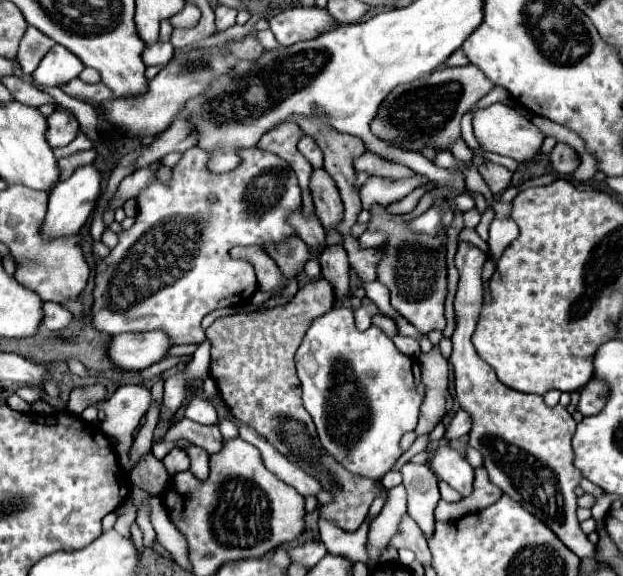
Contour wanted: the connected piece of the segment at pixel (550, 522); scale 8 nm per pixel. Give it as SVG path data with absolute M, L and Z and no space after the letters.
M459 244L455 254L455 266L459 270L459 286L453 300L455 310L455 332L451 336L453 354L451 364L455 372L455 394L463 410L467 410L473 418L473 428L469 432L469 444L483 454L485 470L493 484L497 484L507 496L519 502L525 510L545 522L561 542L571 548L581 560L583 558L597 558L595 544L579 528L575 510L577 510L577 496L575 486L583 478L581 472L573 466L573 450L571 450L571 436L575 432L575 420L571 414L561 406L545 406L541 396L523 394L513 388L501 384L485 364L473 344L471 334L475 332L477 318L481 314L483 304L483 288L481 288L481 272L487 254L481 252L473 244Z

